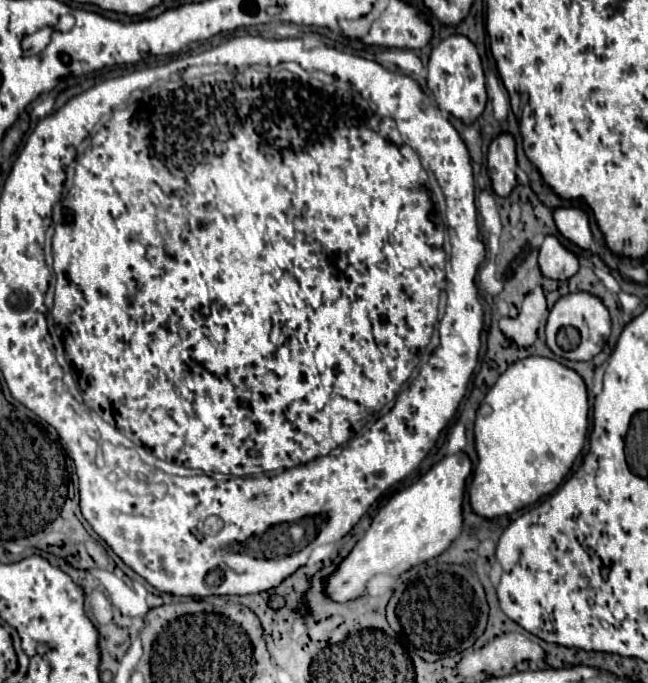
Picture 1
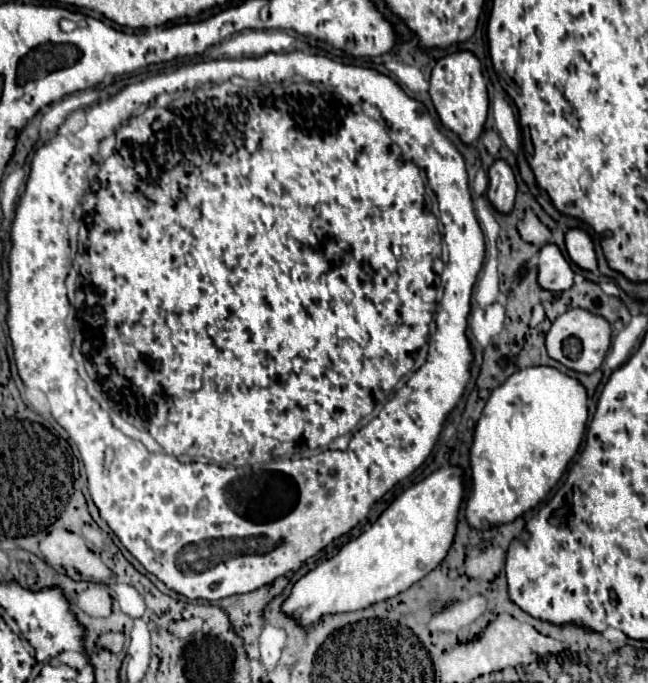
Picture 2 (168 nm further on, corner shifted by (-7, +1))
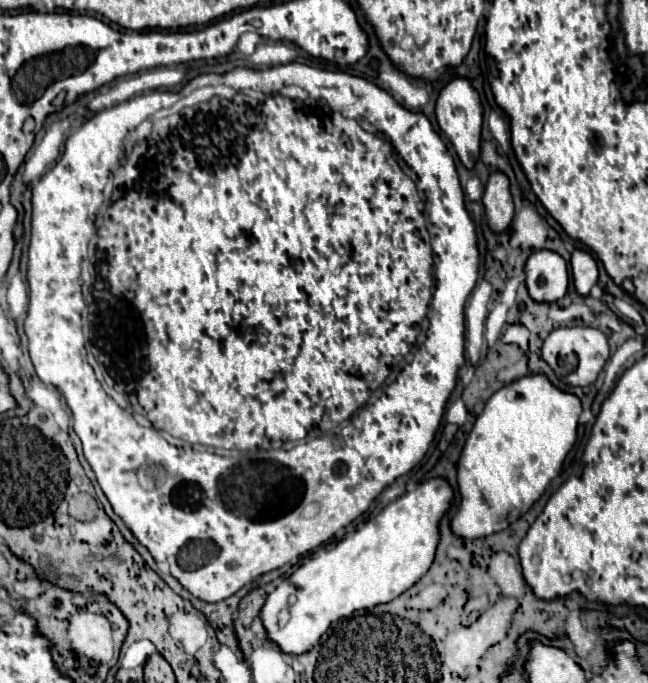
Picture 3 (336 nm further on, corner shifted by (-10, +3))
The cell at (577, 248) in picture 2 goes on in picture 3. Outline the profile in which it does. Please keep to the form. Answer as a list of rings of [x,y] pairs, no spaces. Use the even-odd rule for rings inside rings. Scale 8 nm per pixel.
[[[574,249],[572,253],[572,275],[574,275],[574,285],[580,295],[588,295],[592,285],[598,281],[598,265],[590,253],[584,249]]]

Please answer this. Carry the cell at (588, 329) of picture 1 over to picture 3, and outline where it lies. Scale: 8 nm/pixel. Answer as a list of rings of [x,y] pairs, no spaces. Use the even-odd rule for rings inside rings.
[[[582,325],[554,329],[546,337],[542,347],[542,359],[554,369],[558,379],[562,379],[568,385],[582,385],[582,387],[596,381],[608,355],[610,355],[610,347],[606,335],[596,327],[582,327]]]

